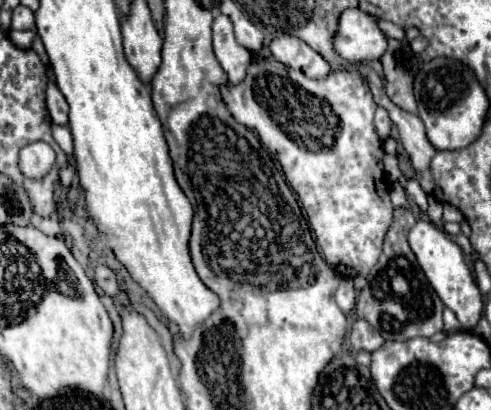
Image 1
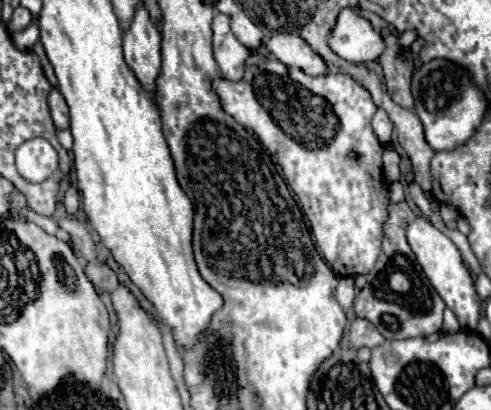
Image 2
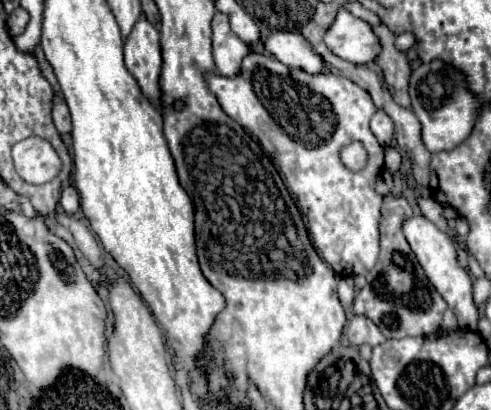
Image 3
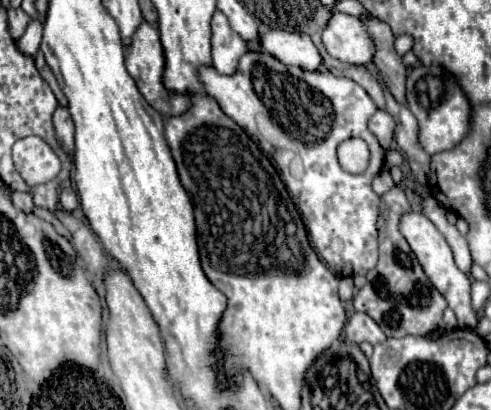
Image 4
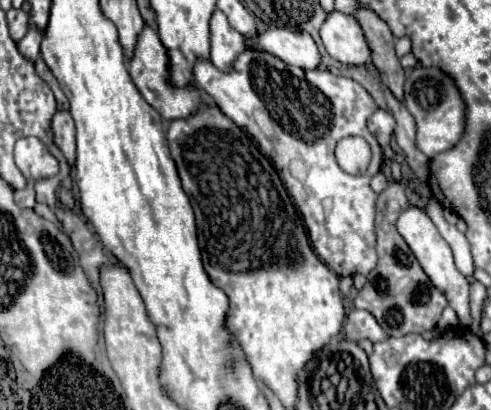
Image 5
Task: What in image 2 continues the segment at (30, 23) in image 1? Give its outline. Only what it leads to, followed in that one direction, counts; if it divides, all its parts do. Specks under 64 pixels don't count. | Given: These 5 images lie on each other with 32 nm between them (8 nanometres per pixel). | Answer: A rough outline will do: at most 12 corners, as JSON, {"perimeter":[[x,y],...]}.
{"perimeter":[[18,6],[8,22],[10,34],[22,32],[32,20],[26,8]]}

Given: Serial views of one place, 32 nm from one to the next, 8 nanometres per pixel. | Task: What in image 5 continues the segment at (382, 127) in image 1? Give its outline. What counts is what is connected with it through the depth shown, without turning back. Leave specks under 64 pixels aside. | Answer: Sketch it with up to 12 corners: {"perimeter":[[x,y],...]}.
{"perimeter":[[380,108],[368,120],[368,130],[380,146],[390,144],[392,114]]}

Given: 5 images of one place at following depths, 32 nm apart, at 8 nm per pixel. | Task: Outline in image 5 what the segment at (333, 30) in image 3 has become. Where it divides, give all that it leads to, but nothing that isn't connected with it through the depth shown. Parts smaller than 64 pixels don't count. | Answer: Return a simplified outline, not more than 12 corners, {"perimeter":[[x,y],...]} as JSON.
{"perimeter":[[330,12],[320,28],[328,54],[362,66],[364,32],[350,14]]}

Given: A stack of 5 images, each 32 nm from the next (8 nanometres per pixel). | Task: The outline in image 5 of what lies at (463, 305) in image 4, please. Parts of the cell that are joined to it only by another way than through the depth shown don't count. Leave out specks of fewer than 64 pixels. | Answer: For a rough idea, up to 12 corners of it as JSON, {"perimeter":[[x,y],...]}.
{"perimeter":[[408,206],[396,228],[460,324],[470,326],[468,280],[426,210]]}

